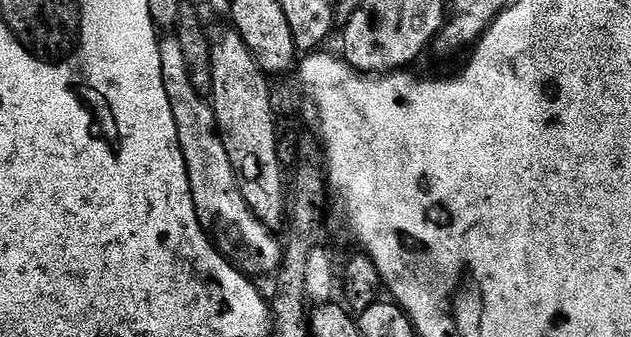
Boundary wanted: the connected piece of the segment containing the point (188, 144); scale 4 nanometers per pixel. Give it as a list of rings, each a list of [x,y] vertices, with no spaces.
[[[167,34],[159,41],[161,50],[161,78],[165,82],[165,94],[169,94],[169,106],[173,106],[173,122],[177,122],[177,142],[181,142],[181,154],[185,158],[185,166],[189,174],[189,186],[193,194],[193,206],[197,210],[197,218],[201,226],[208,230],[215,227],[228,228],[250,254],[252,260],[263,272],[278,273],[283,267],[284,245],[279,244],[276,233],[241,198],[241,186],[237,186],[237,174],[233,170],[233,162],[229,162],[229,154],[225,151],[225,142],[221,142],[221,134],[217,126],[215,112],[211,108],[210,99],[198,92],[193,86],[193,78],[189,78],[189,66],[185,63],[185,54],[181,54],[181,42],[178,35]]]

